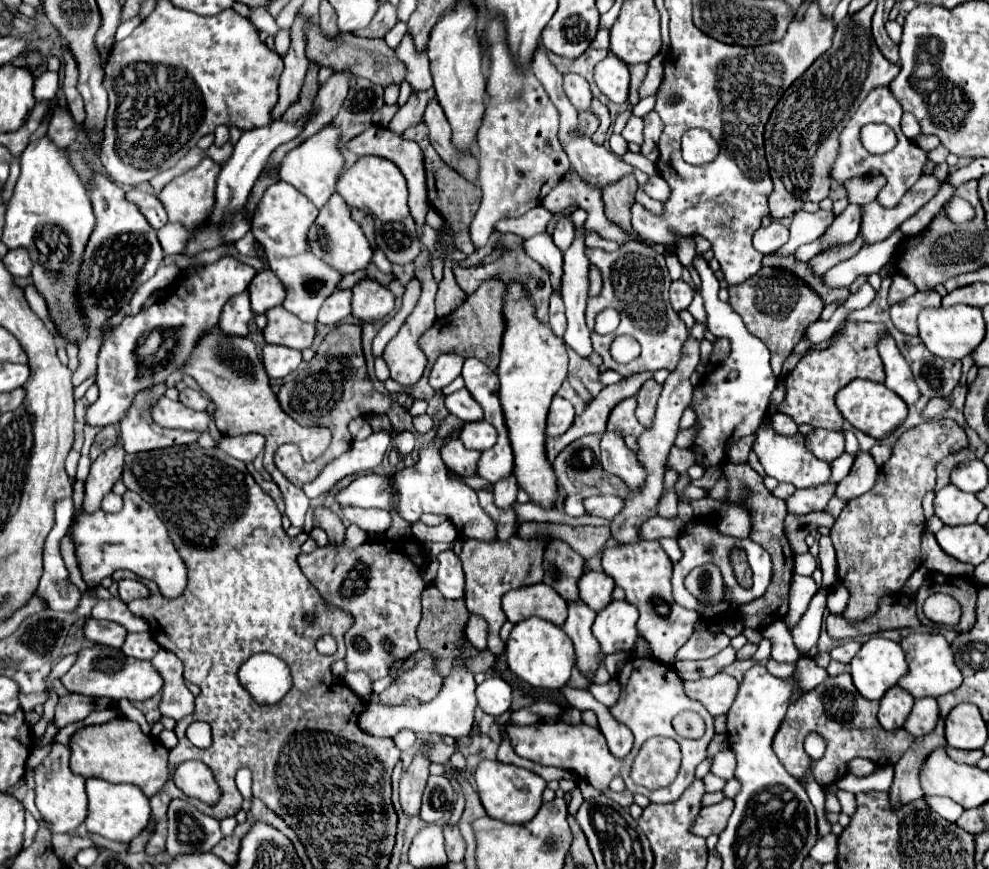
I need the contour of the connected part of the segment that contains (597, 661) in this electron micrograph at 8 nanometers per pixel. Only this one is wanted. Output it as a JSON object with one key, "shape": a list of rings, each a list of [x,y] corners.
{"shape":[[[578,601],[578,603],[568,605],[568,619],[562,625],[566,635],[574,643],[576,667],[588,679],[590,685],[594,683],[592,675],[602,665],[602,655],[600,655],[602,649],[600,649],[600,643],[596,641],[596,637],[592,635],[594,617],[596,617],[596,613],[590,607],[586,607],[582,601]]]}

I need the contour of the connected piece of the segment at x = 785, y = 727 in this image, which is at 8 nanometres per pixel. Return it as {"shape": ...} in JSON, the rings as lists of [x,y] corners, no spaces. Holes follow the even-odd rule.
{"shape":[[[842,673],[838,677],[828,677],[816,689],[808,691],[802,699],[798,699],[788,707],[786,717],[774,735],[772,749],[782,761],[782,765],[786,767],[786,771],[794,775],[802,785],[808,767],[814,769],[816,781],[822,787],[826,787],[830,783],[836,783],[840,775],[846,775],[848,761],[852,761],[854,757],[868,757],[876,765],[894,765],[900,759],[900,755],[904,755],[904,751],[910,747],[914,737],[904,729],[886,731],[884,727],[880,727],[876,719],[876,711],[878,711],[878,703],[866,701],[856,691],[856,687],[852,687],[852,677],[848,673]],[[808,731],[818,731],[820,735],[824,735],[828,743],[826,753],[820,761],[808,759],[808,755],[802,749],[802,741]]]}

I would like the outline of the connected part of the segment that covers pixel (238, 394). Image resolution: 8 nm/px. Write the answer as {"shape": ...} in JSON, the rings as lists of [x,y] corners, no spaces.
{"shape":[[[212,329],[204,341],[200,341],[200,347],[192,353],[192,359],[182,369],[190,377],[196,379],[196,383],[202,387],[202,391],[214,401],[216,405],[216,427],[222,435],[240,435],[240,433],[260,433],[266,437],[266,449],[264,449],[264,469],[272,475],[274,483],[280,487],[284,501],[286,501],[286,515],[292,521],[294,527],[304,525],[304,515],[308,509],[308,497],[304,491],[296,485],[292,485],[276,467],[274,453],[284,443],[294,443],[304,461],[318,459],[330,445],[330,431],[324,427],[302,427],[292,417],[288,417],[276,395],[270,389],[268,375],[260,363],[258,351],[250,339],[224,339],[220,335],[220,329]]]}

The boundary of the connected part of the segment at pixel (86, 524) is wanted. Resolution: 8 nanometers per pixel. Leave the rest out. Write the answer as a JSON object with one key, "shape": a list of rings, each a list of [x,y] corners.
{"shape":[[[136,493],[124,495],[124,509],[120,513],[80,513],[76,524],[69,529],[76,545],[76,557],[88,587],[98,585],[116,569],[128,569],[138,577],[158,583],[166,597],[178,597],[184,589],[186,567],[168,535],[166,525],[158,519],[156,511]]]}

